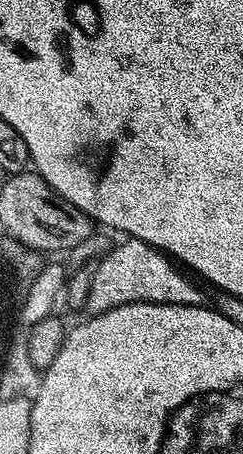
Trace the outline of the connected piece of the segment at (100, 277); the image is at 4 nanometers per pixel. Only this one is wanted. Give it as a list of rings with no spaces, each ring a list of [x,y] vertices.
[[[136,239],[122,241],[125,242],[122,245],[121,242],[114,244],[113,248],[96,262],[95,279],[91,279],[91,295],[87,295],[85,304],[85,309],[90,314],[106,313],[115,307],[131,303],[202,304],[201,289],[196,285],[198,282],[188,272],[178,268],[160,249]]]

